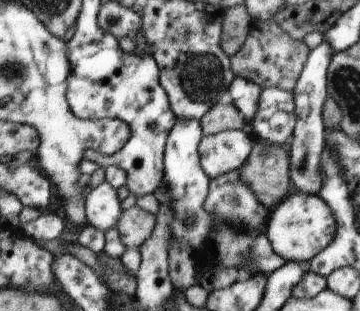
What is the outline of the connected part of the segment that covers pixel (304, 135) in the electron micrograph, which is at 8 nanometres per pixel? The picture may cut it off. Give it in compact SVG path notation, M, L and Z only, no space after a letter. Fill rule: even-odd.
M324 39L318 47L311 49L308 61L306 61L304 69L302 69L300 77L291 91L295 124L291 133L291 142L289 143L290 179L293 180L296 191L311 196L318 196L317 193L323 184L321 154L323 153L324 131L326 127L321 118L321 111L324 100L328 96L325 84L326 70L333 55L333 51Z

